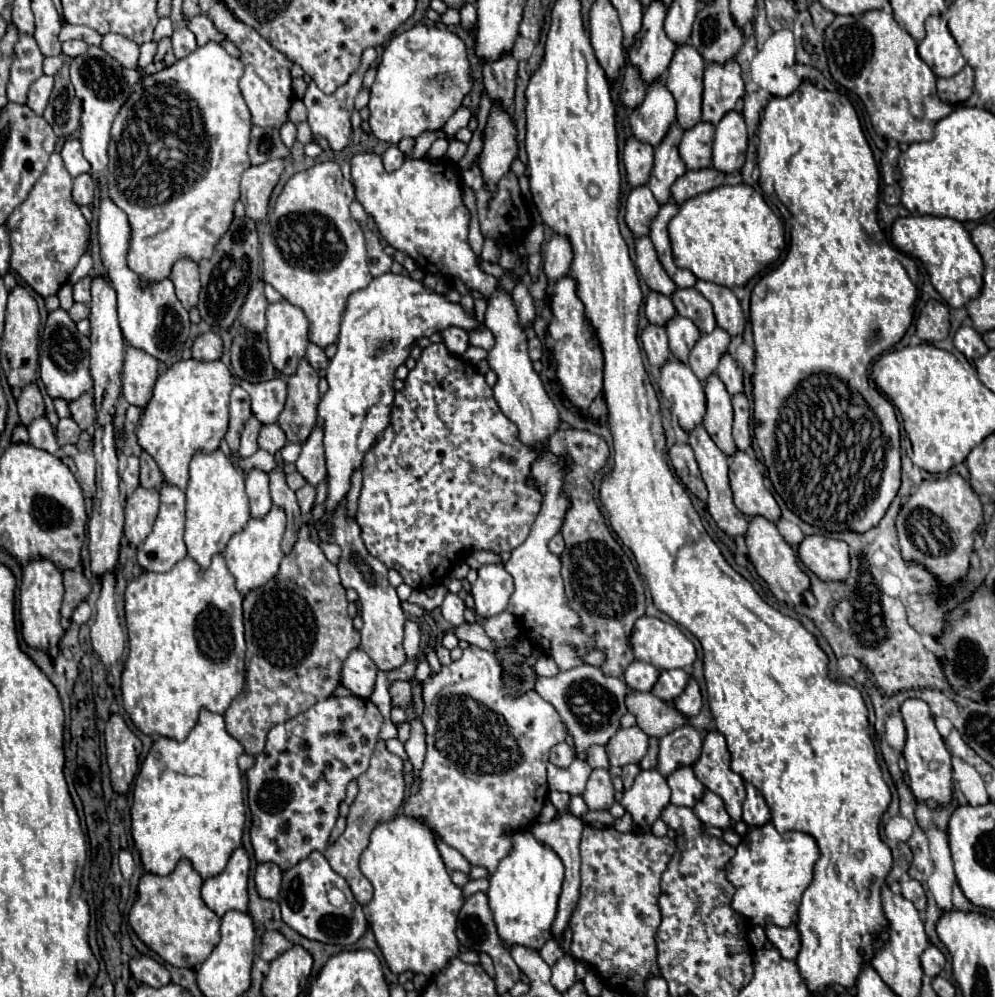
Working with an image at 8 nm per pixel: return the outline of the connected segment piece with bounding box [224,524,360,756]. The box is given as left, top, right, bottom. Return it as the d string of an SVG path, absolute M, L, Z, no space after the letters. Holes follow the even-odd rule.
M308 524L300 528L298 542L294 544L292 554L284 556L278 576L244 598L244 628L248 644L246 660L250 660L246 668L248 686L230 704L224 714L224 722L226 732L244 746L244 752L256 756L258 752L262 752L266 732L274 724L286 722L296 714L306 712L312 704L326 700L332 694L332 690L338 686L338 672L342 660L346 660L352 648L360 646L360 632L354 628L352 618L348 616L346 590L340 582L338 568L328 562L320 546L310 540ZM260 676L266 676L266 682L258 684L256 678Z

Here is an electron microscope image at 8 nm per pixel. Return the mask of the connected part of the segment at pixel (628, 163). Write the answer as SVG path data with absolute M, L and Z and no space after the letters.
M634 138L628 140L624 148L624 166L626 166L626 176L632 188L644 186L646 180L650 178L652 170L652 146L642 144Z

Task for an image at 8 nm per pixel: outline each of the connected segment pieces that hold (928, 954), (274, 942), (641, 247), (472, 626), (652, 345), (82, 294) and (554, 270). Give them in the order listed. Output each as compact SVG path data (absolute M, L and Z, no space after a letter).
M930 944L930 946L924 950L924 954L922 954L920 962L922 962L924 974L926 974L926 976L930 976L930 978L934 978L934 976L938 976L938 974L940 974L940 970L944 968L946 958L944 958L944 954L942 954L934 944Z
M266 932L262 936L262 948L260 948L260 958L266 962L272 962L274 958L278 958L282 952L286 952L292 944L280 934L280 932Z
M648 236L636 238L636 266L640 276L646 280L648 288L654 292L660 292L664 296L672 296L676 290L676 284L668 278L662 264L658 262L658 256L654 252L654 246L650 244Z
M462 622L458 628L456 628L456 636L460 640L466 640L474 646L480 646L488 652L494 652L494 642L486 636L484 628L478 624L478 622Z
M648 326L642 336L642 346L646 350L648 362L654 368L662 368L662 364L666 364L666 360L670 360L670 348L668 348L668 336L666 330L662 326Z
M86 276L78 284L74 284L74 300L82 302L82 304L90 304L90 276Z
M552 236L544 250L544 274L550 282L558 282L568 276L572 264L572 248L564 236Z

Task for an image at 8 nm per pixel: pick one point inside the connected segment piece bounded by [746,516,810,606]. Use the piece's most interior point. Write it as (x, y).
(774, 560)

